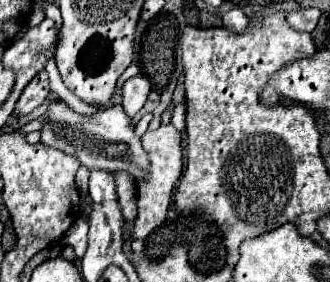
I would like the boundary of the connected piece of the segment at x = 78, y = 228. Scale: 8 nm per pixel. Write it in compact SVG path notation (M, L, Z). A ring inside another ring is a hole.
M77 218L71 224L71 228L65 232L65 236L63 236L63 242L75 248L77 258L83 258L83 254L87 250L87 232L89 232L87 220L85 218Z

